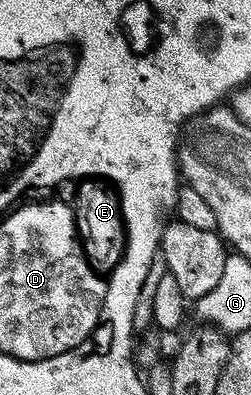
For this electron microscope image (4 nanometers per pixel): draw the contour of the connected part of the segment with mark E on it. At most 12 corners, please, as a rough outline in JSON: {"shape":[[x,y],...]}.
{"shape":[[110,170],[74,188],[74,224],[94,273],[109,278],[130,252],[126,192]]}

